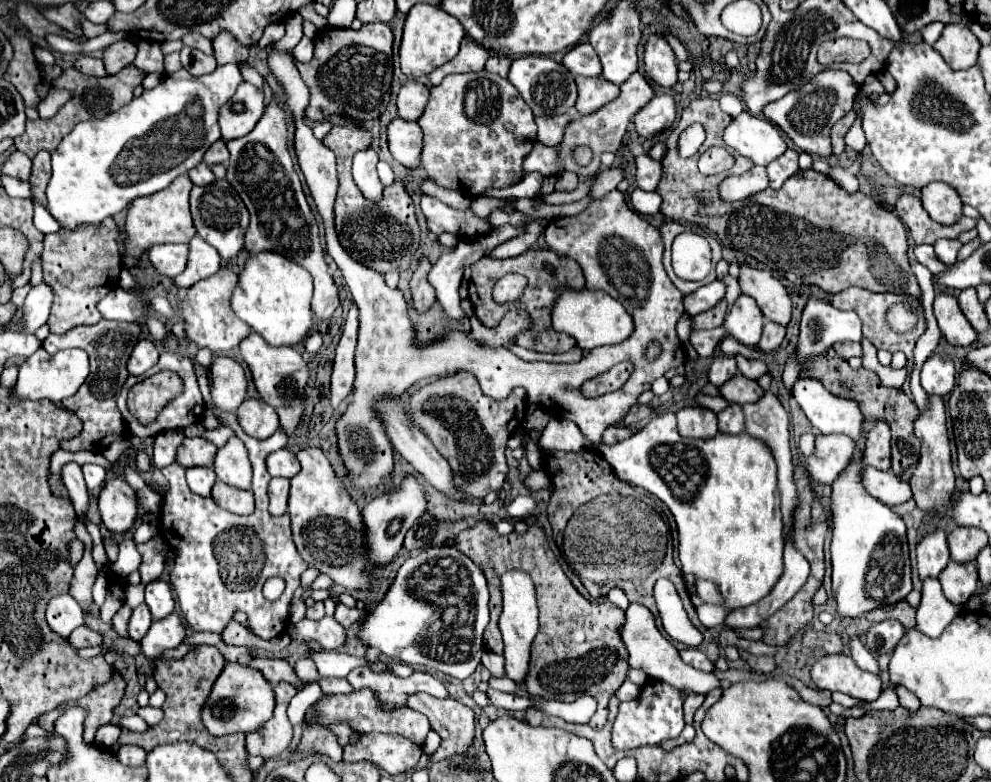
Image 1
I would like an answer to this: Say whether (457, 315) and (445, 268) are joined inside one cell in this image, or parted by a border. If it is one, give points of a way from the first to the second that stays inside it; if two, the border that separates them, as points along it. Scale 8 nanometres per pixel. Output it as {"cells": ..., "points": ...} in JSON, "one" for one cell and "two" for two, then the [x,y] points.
{"cells":"one","points":[[446,292]]}

